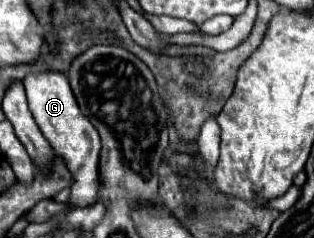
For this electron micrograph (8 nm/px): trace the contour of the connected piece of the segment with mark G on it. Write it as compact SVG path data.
M60 71L30 73L24 77L24 89L26 89L30 111L36 119L42 135L50 141L50 145L56 149L56 153L64 157L68 169L74 173L70 203L90 205L90 201L98 201L100 137L98 137L98 131L94 129L94 125L82 115L66 75Z

